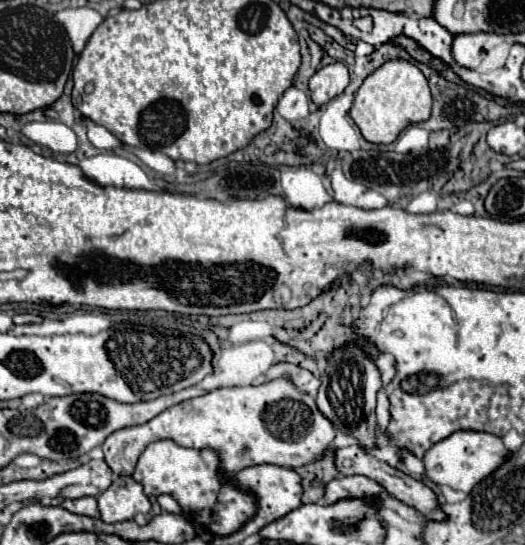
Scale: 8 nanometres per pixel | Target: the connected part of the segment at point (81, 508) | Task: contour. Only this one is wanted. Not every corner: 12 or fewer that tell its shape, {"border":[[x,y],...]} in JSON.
{"border":[[95,498],[63,500],[61,506],[73,514],[99,516]]}

